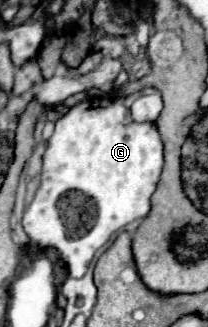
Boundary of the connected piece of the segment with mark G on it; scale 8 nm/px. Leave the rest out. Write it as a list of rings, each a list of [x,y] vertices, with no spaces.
[[[81,102],[55,122],[55,132],[43,154],[41,186],[23,216],[23,228],[31,242],[39,248],[53,246],[67,264],[71,278],[83,278],[95,252],[105,246],[117,230],[149,214],[151,196],[163,170],[163,142],[153,122],[127,122],[121,126],[83,124],[83,108],[87,108],[87,104]]]

